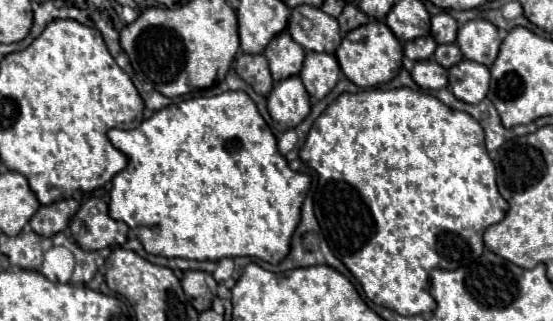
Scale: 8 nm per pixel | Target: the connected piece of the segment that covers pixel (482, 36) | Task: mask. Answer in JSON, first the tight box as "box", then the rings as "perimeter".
{"box":[457,19,501,67],"perimeter":[[[485,19],[467,21],[457,35],[457,47],[471,61],[477,61],[485,67],[491,67],[499,53],[501,37],[493,23]]]}

